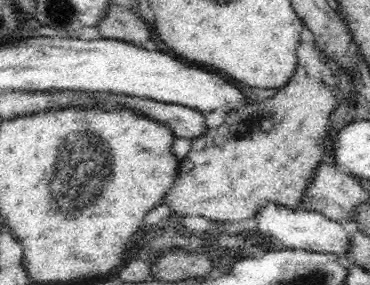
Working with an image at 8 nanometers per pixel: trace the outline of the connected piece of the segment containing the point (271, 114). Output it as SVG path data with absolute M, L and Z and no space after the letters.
M303 66L296 67L292 82L278 89L272 98L247 104L229 112L216 127L207 129L199 137L191 140L190 150L181 161L179 174L166 194L164 205L171 215L202 216L212 223L240 222L246 220L262 204L276 203L296 207L307 193L322 160L322 140L328 144L328 116L338 106L338 98L328 92L328 88L306 74Z

